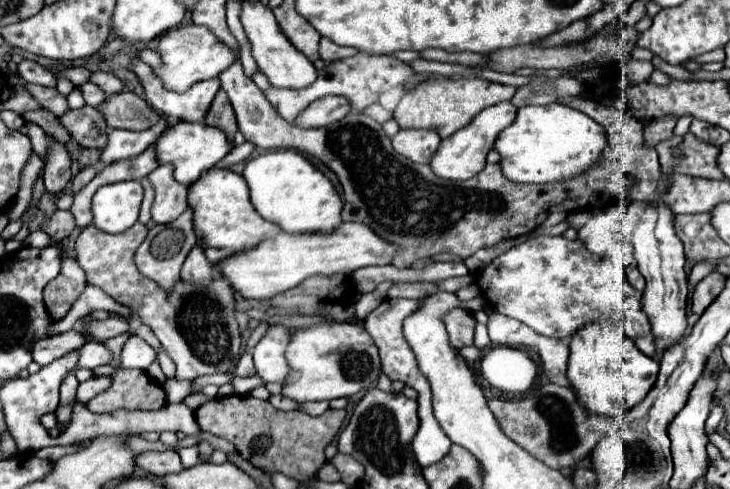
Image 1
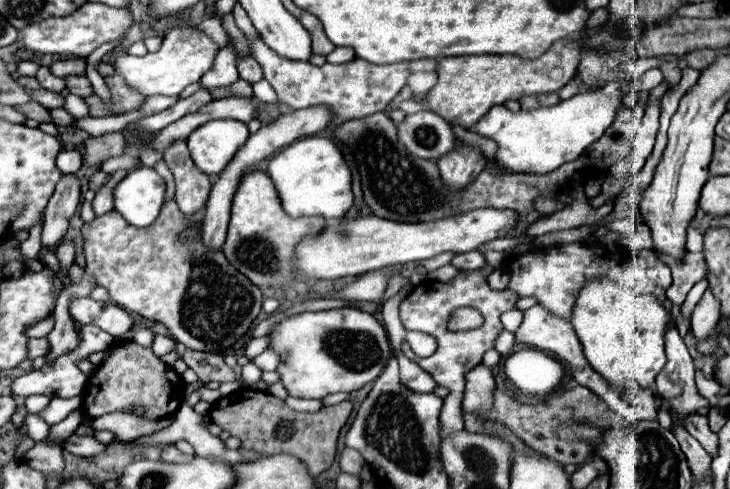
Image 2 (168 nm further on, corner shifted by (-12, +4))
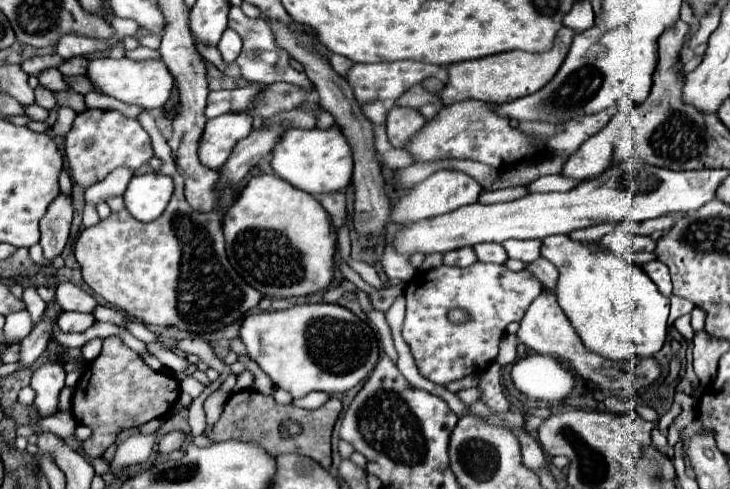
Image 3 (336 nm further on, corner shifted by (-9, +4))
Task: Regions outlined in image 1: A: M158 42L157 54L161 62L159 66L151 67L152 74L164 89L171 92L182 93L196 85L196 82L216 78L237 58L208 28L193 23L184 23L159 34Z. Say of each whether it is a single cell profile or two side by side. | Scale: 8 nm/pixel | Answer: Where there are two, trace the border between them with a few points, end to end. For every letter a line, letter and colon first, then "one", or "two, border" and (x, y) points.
A: one

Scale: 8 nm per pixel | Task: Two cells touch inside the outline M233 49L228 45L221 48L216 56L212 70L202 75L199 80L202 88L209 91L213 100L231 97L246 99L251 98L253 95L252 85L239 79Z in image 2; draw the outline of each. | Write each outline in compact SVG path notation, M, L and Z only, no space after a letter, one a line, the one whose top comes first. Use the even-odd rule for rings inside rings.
M226 45L221 48L215 59L212 70L202 75L199 80L202 88L210 91L216 88L230 86L239 80L236 58L233 47Z
M239 79L236 82L233 82L232 85L216 88L209 91L213 100L220 100L231 97L238 97L242 99L251 98L253 95L252 85L248 82Z

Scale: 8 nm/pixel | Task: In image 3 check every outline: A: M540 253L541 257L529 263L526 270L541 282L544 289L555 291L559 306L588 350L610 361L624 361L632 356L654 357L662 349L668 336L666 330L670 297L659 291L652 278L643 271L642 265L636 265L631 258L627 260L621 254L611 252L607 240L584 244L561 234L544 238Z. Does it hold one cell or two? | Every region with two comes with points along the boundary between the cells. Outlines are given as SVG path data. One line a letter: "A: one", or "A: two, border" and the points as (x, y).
A: two, border (541, 257), (545, 257), (558, 271), (554, 289)

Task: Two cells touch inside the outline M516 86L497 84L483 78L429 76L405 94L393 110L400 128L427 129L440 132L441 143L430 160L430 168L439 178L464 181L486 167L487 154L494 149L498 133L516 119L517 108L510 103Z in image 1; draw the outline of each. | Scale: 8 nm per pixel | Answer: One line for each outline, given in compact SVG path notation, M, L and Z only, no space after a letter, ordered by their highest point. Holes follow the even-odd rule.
M429 76L414 87L405 89L405 94L393 110L393 117L400 128L427 129L440 132L441 139L448 138L468 126L481 110L494 104L510 101L516 94L516 86L497 84L483 78L455 78Z
M510 101L487 106L481 110L468 126L458 130L452 136L441 139L430 160L430 168L439 178L452 181L464 181L472 178L486 167L487 154L494 149L498 133L516 119L517 108Z

